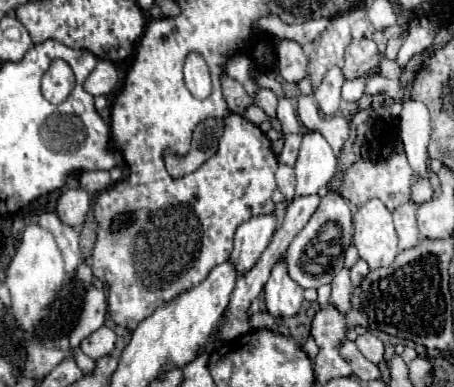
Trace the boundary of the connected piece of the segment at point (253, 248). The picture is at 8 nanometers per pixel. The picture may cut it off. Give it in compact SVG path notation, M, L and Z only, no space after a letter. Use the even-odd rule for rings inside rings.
M270 214L270 216L254 216L236 230L234 248L228 262L234 266L238 276L254 268L254 264L270 244L274 228L276 228L276 216Z

